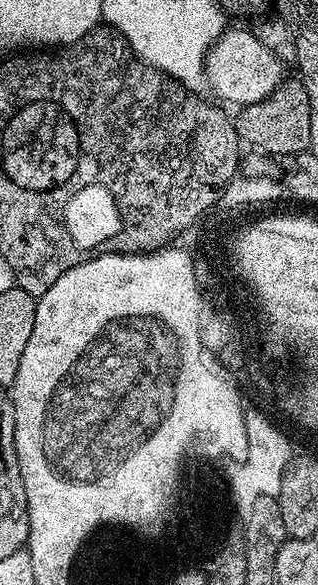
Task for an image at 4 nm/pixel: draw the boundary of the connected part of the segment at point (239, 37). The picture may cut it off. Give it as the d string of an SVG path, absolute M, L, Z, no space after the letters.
M227 28L222 36L211 45L210 52L206 55L204 77L205 80L210 80L210 85L214 88L215 95L213 94L213 96L215 98L223 97L223 99L218 99L223 102L231 101L232 104L236 105L235 107L243 107L262 101L270 93L273 93L274 89L284 80L282 68L284 68L283 62L260 39L255 37L255 34L250 29L248 31L246 29Z

